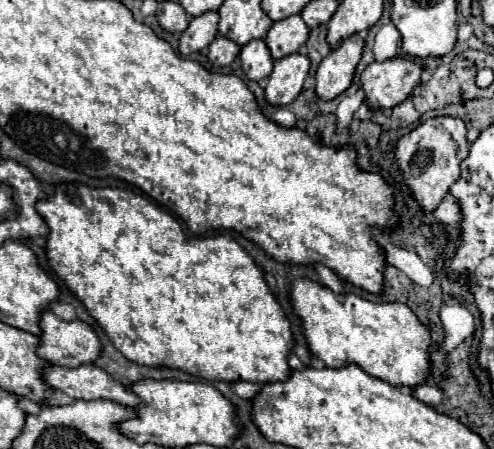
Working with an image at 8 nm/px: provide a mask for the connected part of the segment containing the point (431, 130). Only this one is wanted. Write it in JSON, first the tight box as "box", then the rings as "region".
{"box":[396,116,470,212],"region":[[[454,116],[430,118],[398,140],[396,162],[422,210],[432,212],[438,208],[450,186],[460,178],[460,162],[468,156],[468,152],[470,142],[466,140],[466,126]]]}

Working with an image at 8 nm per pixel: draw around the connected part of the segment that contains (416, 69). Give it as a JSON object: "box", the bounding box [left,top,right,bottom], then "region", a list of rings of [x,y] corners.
{"box":[360,58,422,110],"region":[[[390,58],[384,62],[372,62],[364,68],[360,82],[366,92],[366,104],[370,108],[390,110],[412,96],[418,86],[422,66],[414,58]]]}

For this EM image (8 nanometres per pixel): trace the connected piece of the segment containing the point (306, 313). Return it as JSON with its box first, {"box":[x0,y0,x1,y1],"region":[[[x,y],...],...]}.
{"box":[292,278,430,390],"region":[[[298,278],[292,284],[292,306],[304,322],[304,334],[310,352],[320,358],[328,368],[358,364],[366,374],[380,378],[392,386],[404,386],[410,390],[424,384],[430,376],[430,330],[406,304],[382,304],[362,300],[354,294],[334,294],[330,288],[320,288],[306,278]]]}

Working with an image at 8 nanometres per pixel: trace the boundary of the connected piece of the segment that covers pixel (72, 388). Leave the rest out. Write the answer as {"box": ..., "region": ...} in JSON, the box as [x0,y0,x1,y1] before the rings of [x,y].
{"box":[44,364,140,408],"region":[[[86,364],[80,368],[64,368],[50,366],[44,370],[44,380],[52,384],[56,390],[68,394],[72,400],[112,400],[128,408],[140,406],[140,398],[128,390],[122,382],[112,378],[106,370]]]}

